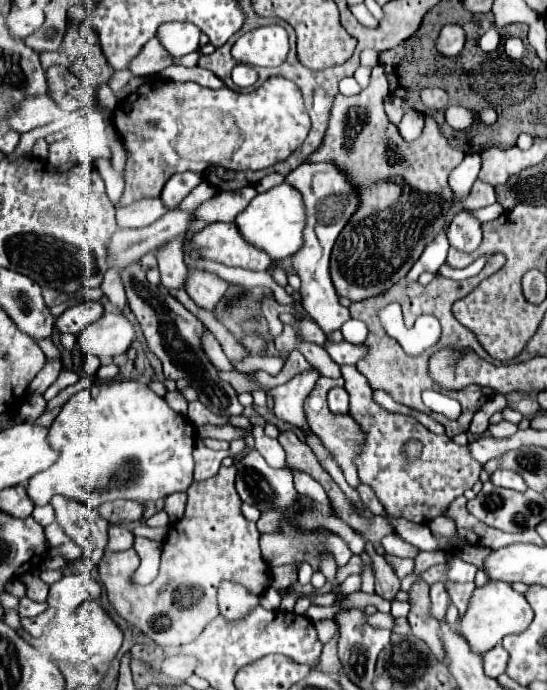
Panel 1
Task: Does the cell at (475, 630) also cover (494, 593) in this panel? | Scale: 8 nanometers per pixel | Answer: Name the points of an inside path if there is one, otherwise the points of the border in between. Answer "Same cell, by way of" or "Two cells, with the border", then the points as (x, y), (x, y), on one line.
Same cell, by way of (482, 614)

